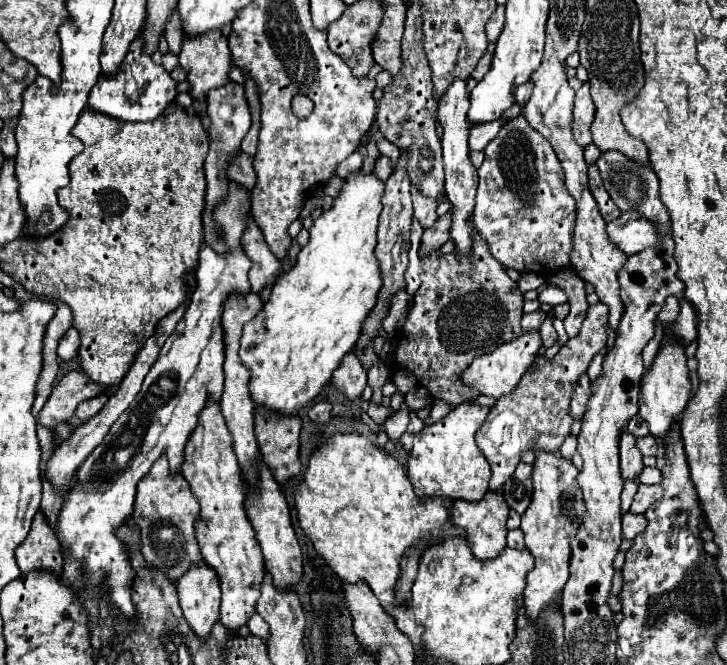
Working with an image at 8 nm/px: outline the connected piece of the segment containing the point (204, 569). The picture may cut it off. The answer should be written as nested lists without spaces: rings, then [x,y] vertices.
[[[204,562],[192,564],[190,570],[178,578],[176,586],[184,618],[200,638],[206,638],[220,614],[218,576]]]

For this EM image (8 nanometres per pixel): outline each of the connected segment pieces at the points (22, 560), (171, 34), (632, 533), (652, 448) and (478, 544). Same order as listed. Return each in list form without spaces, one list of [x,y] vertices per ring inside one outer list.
[[[42,512],[34,516],[30,534],[16,548],[16,562],[22,572],[30,570],[52,570],[56,574],[62,572],[64,558],[60,552],[60,542],[52,528],[48,526]]]
[[[174,8],[172,14],[170,14],[170,18],[168,18],[168,22],[166,22],[166,32],[164,32],[164,38],[168,42],[168,48],[174,54],[180,52],[182,38],[184,38],[184,32],[182,32],[180,24],[182,24],[182,20],[180,20],[180,14],[178,14],[178,8]]]
[[[624,514],[622,516],[622,538],[624,540],[630,540],[630,538],[636,538],[642,530],[646,528],[646,518],[640,514]]]
[[[654,436],[638,438],[638,440],[636,440],[636,446],[638,446],[638,450],[642,452],[642,456],[654,456],[654,454],[656,454],[656,450],[658,450]]]
[[[486,492],[486,496],[480,502],[466,502],[456,500],[450,510],[450,520],[454,526],[460,526],[466,530],[466,536],[470,540],[472,552],[478,560],[492,560],[506,548],[506,520],[508,520],[508,506],[502,498],[502,494]]]

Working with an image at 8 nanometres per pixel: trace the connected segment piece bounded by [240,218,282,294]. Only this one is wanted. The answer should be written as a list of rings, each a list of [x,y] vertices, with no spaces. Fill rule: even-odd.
[[[254,218],[248,220],[240,244],[242,244],[244,254],[252,260],[250,284],[252,284],[252,292],[258,294],[266,284],[272,284],[282,276],[280,262],[278,262],[278,258],[274,258],[274,254],[266,246],[262,230],[254,222]]]

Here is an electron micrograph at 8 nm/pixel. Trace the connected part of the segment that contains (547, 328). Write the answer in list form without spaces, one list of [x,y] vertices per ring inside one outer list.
[[[546,318],[546,322],[540,326],[540,334],[542,334],[542,342],[544,342],[544,348],[550,348],[554,342],[556,342],[556,330],[552,326],[552,320]]]

